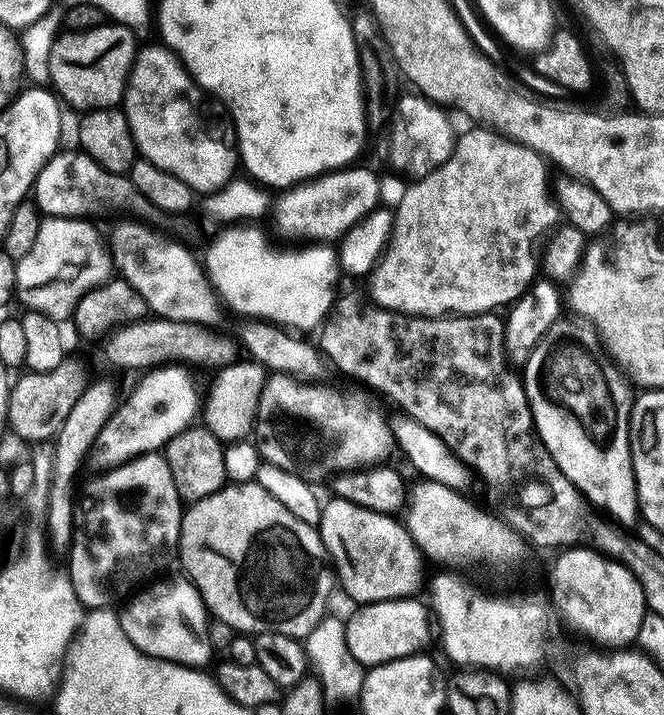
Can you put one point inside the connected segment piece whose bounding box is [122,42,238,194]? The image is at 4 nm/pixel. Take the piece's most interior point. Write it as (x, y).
(162, 101)

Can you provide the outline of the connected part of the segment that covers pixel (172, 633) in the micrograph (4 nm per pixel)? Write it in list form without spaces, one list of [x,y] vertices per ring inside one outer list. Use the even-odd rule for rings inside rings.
[[[184,576],[159,579],[141,589],[119,613],[120,625],[134,646],[146,655],[188,667],[205,667],[214,654],[209,644],[209,615],[204,600]],[[166,579],[166,580],[164,580]]]

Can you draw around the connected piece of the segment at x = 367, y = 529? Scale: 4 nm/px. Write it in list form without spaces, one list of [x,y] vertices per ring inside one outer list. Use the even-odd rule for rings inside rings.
[[[332,498],[329,501],[329,504],[327,501],[320,509],[318,531],[322,542],[328,547],[328,554],[334,565],[339,587],[341,589],[344,587],[345,594],[350,599],[356,600],[357,605],[415,597],[416,591],[420,588],[420,578],[424,574],[423,562],[425,561],[407,527],[401,521],[399,524],[396,521],[397,517],[387,512],[366,510],[354,502],[346,502],[339,498]]]

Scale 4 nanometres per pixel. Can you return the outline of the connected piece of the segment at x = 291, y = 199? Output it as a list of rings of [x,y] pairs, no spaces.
[[[356,167],[330,172],[287,189],[281,195],[284,197],[274,204],[277,226],[298,236],[310,236],[308,238],[314,242],[339,241],[359,220],[376,211],[381,203],[379,178],[368,168]]]

